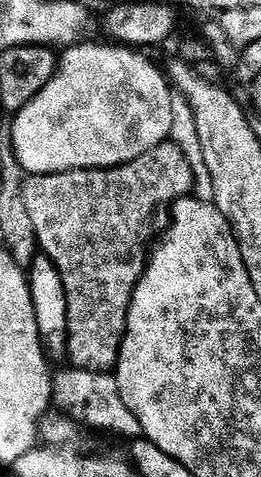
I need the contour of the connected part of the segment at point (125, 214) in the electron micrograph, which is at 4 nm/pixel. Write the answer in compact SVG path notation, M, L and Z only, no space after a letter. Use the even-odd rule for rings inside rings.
M171 140L164 142L158 148L150 148L138 160L130 160L121 166L111 166L108 170L71 170L61 174L34 174L25 177L24 195L26 196L26 209L30 211L30 221L34 224L34 232L40 241L42 254L48 257L58 272L61 273L65 292L67 296L68 328L66 339L68 338L68 358L73 367L78 369L88 369L90 372L102 373L111 371L116 362L120 359L120 345L126 332L128 323L128 309L132 303L132 293L136 290L136 285L140 282L140 277L144 275L144 267L148 265L148 255L154 239L161 233L159 214L169 209L173 202L180 198L187 198L193 193L195 187L195 176L191 170L190 162L183 154L182 149Z

